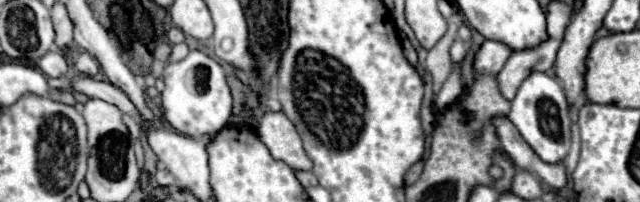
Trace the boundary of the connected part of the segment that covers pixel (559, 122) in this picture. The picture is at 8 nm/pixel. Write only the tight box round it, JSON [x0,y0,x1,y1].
[509,72,571,164]

